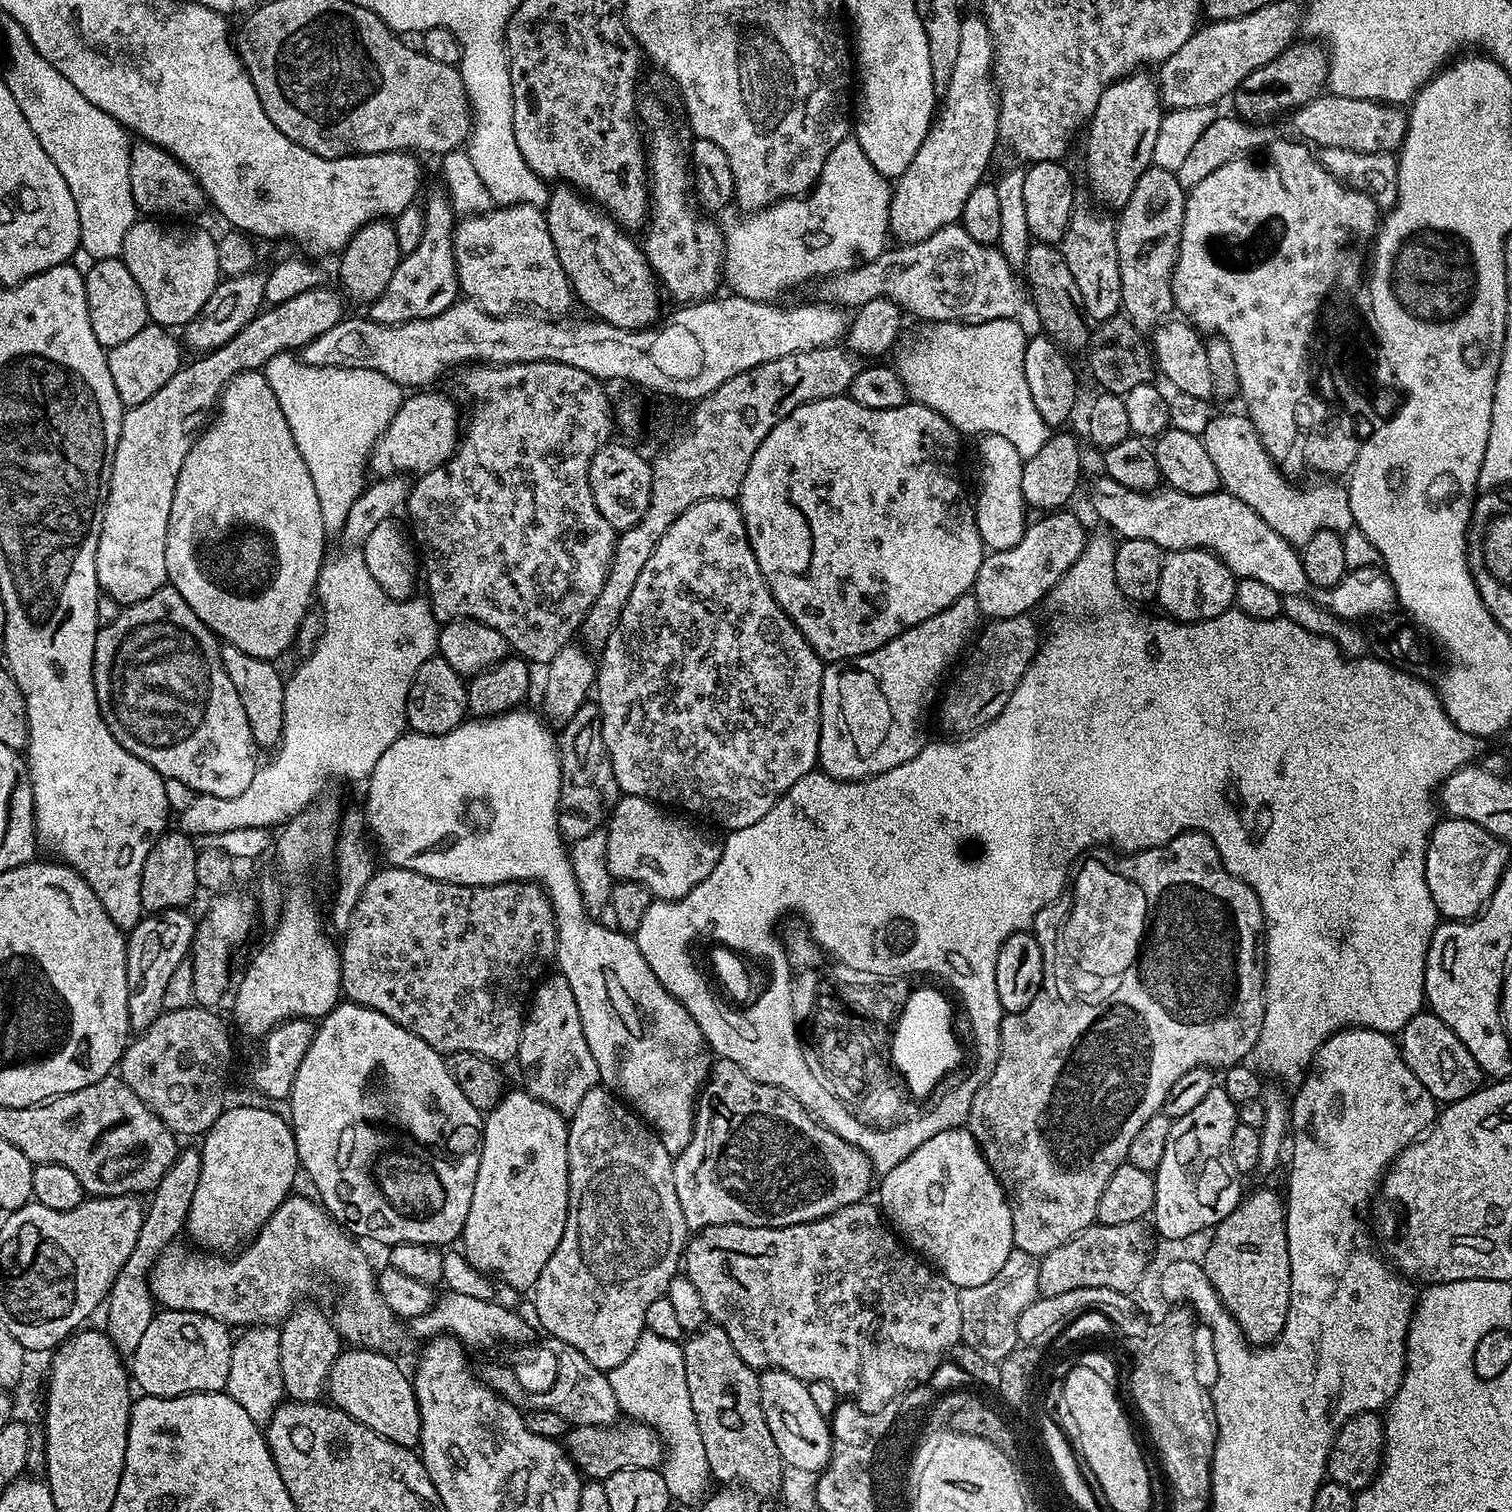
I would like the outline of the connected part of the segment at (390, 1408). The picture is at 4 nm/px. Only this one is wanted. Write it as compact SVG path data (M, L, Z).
M349 1347L347 1350L341 1351L340 1356L334 1362L328 1375L326 1392L329 1397L332 1395L330 1400L335 1407L350 1414L350 1418L362 1422L362 1426L374 1430L374 1434L382 1434L382 1438L386 1438L398 1446L415 1449L419 1445L422 1430L420 1407L416 1401L409 1373L404 1373L392 1359L393 1357L389 1353L375 1352L373 1348Z

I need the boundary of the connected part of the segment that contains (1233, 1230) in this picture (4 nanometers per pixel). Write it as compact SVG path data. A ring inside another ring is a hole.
M1260 1188L1249 1196L1247 1193L1239 1206L1211 1229L1211 1236L1212 1241L1202 1255L1206 1278L1210 1278L1248 1343L1272 1344L1286 1326L1292 1285L1286 1204L1281 1193L1279 1196L1268 1188Z

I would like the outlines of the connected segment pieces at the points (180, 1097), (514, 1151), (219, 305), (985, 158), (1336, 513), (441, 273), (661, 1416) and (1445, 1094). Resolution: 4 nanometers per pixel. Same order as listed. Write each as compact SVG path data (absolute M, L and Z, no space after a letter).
M193 1006L165 1012L157 1018L144 1032L139 1033L124 1049L124 1056L118 1065L121 1080L146 1102L146 1106L177 1137L203 1137L214 1126L214 1122L224 1113L224 1083L228 1080L228 1067L232 1064L232 1040L228 1037L228 1028L215 1016L208 1006Z
M526 1090L520 1092L505 1091L499 1102L490 1109L482 1120L482 1139L480 1142L480 1161L478 1174L474 1178L474 1198L470 1198L470 1214L466 1214L466 1222L462 1233L464 1256L472 1268L480 1272L489 1272L497 1276L504 1284L512 1288L531 1289L538 1282L538 1274L542 1274L542 1266L550 1262L550 1254L558 1250L558 1242L562 1242L562 1230L566 1230L568 1217L568 1126L569 1121L558 1110L546 1106L538 1098L531 1096Z
M253 270L241 276L230 276L221 279L217 284L214 294L206 298L206 306L198 310L198 314L183 327L183 345L196 352L196 354L207 354L216 348L225 345L230 338L237 336L239 330L246 326L255 316L260 315L265 307L264 287L266 286L266 275L263 271Z
M979 14L965 15L960 29L958 58L938 111L914 162L894 180L888 230L891 239L900 244L917 244L959 221L970 190L985 179L984 171L998 145L1000 106L992 79L992 35Z
M1176 392L1168 404L1171 427L1199 434L1206 446L1206 454L1210 454L1214 466L1218 466L1223 491L1234 498L1242 498L1242 502L1246 502L1254 514L1260 515L1270 530L1282 534L1286 542L1303 546L1322 530L1341 534L1353 531L1354 521L1347 487L1343 483L1312 484L1309 488L1291 484L1288 481L1291 479L1282 471L1281 465L1272 459L1266 446L1262 446L1258 430L1248 415L1216 416L1204 424L1204 411L1210 406L1208 400L1194 398L1194 394Z
M444 194L430 197L423 209L426 230L422 234L422 242L418 242L418 250L401 255L398 270L394 270L390 282L386 282L386 290L382 290L380 297L370 305L371 319L379 324L405 324L434 318L434 314L442 314L442 310L456 303L461 295L452 245L458 216Z
M645 1331L638 1338L638 1346L634 1346L634 1354L630 1354L630 1358L622 1362L622 1366L611 1369L610 1390L614 1390L617 1409L622 1410L623 1415L624 1412L628 1415L625 1417L631 1418L635 1423L650 1426L660 1434L666 1449L662 1471L666 1478L666 1490L672 1495L673 1501L677 1505L699 1505L709 1491L710 1473L706 1462L706 1446L702 1446L702 1434L696 1425L694 1406L690 1406L690 1386L686 1386L686 1358L683 1347L675 1340L658 1338L658 1334Z
M1422 1010L1406 1022L1404 1031L1398 1036L1398 1047L1406 1066L1437 1102L1461 1100L1481 1087L1482 1073L1478 1062L1474 1062L1458 1034L1454 1034L1454 1030L1443 1024L1431 1010Z

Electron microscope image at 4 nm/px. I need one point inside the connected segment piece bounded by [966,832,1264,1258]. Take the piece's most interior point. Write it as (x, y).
(1153, 961)

